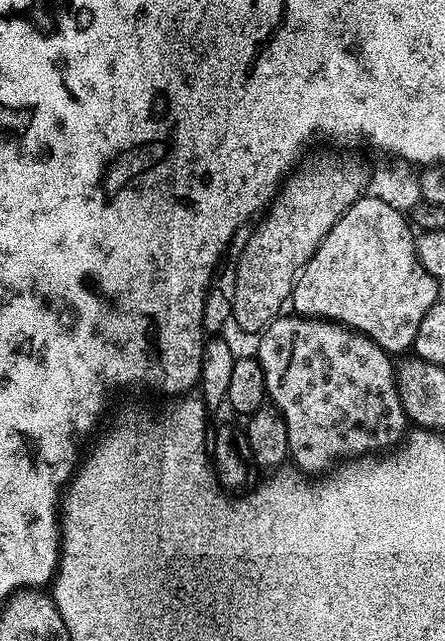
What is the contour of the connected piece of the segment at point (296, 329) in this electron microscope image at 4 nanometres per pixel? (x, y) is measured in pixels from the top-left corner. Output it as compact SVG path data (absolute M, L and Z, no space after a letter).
M291 315L277 316L264 329L259 337L258 351L268 387L267 395L283 413L288 427L291 459L296 459L302 468L316 470L330 463L335 456L364 454L369 450L380 450L376 448L382 447L387 440L399 441L405 431L406 417L400 401L400 389L396 387L393 357L379 348L369 336L347 324L329 318Z

